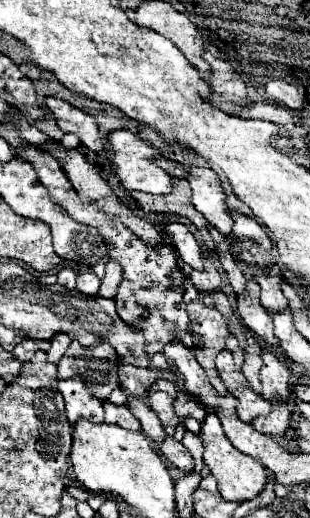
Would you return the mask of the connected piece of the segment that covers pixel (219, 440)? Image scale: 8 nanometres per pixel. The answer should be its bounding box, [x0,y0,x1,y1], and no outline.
[200,412,268,502]

